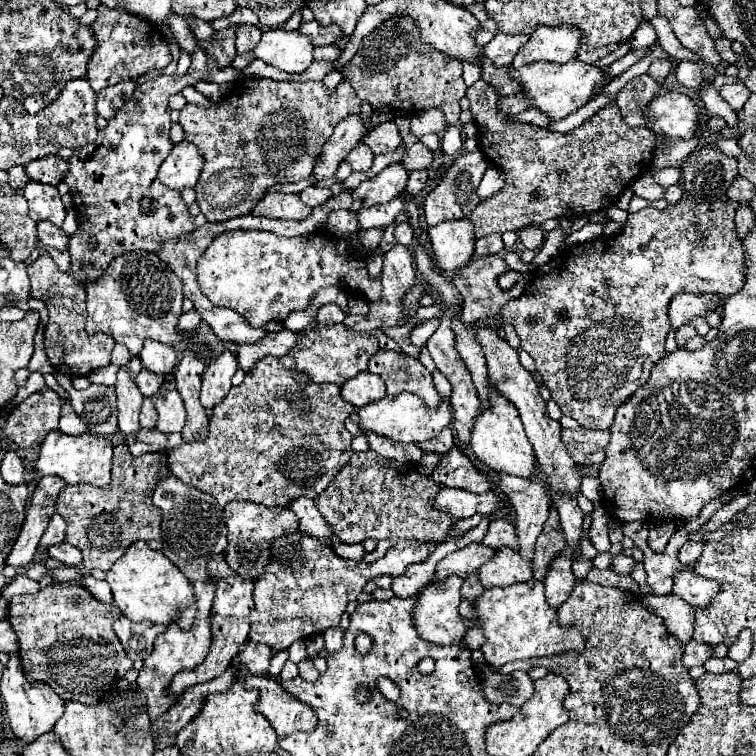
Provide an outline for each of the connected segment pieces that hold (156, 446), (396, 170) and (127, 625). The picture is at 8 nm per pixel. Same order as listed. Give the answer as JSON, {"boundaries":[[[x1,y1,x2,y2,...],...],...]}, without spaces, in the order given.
{"boundaries":[[[139,429,135,435,127,437,127,447,133,455,143,455,143,453,151,453,151,451,165,451,167,449,167,435,163,435,157,429]],[[403,163,389,165,379,175,367,179,355,191,351,191,353,205,349,211,357,215,359,209,363,207,373,207,391,201,405,189,405,183,407,183,407,169,403,167]],[[121,617,115,623,115,633,121,639,121,645,129,659,133,661,143,661,147,655,153,651,153,641,157,635,161,635,167,627,165,625,155,625,155,623,135,623,127,617]]]}

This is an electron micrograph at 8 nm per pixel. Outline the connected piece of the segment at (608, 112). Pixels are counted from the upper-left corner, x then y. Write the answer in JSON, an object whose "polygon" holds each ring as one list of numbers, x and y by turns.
{"polygon":[[479,79,473,87,467,89,467,99,471,101,473,119,479,125,481,151,493,165,497,165,505,173,505,187,499,191,499,195,481,201,479,207,471,213,477,239,489,233,511,231,511,225,513,227,541,225,545,219,561,219,561,217,575,217,575,215,587,217,593,211,607,209,615,203,615,199,619,199,619,195,627,187,631,187,631,183,639,175,643,175,651,167,653,151,655,151,655,135,651,135,647,127,629,127,623,115,619,113,615,101,611,101,609,107,589,117,579,129,561,135,541,127,533,131,533,125,507,123,507,115,499,113,497,109,499,93,495,93,495,89,489,87,483,79]]}

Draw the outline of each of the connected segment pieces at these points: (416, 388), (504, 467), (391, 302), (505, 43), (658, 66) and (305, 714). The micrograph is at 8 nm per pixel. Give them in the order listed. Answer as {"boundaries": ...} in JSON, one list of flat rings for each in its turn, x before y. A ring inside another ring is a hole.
{"boundaries":[[[379,351,371,357,367,371,377,373,387,383,389,397,407,391,417,395,431,409,439,407,441,403,441,395,435,391,431,373,421,365,419,359,395,351]],[[497,391,491,393,491,409,483,409,483,413,477,417,477,423,471,435,471,449,475,451,479,461,483,461,487,467,495,471,517,475,523,479,531,479,535,475,535,453,531,451,531,443,523,431,519,413]],[[395,245,389,253,383,255,383,273,381,273,381,285,383,285,383,291,381,291,381,299,375,301,375,303,369,303,369,313,367,315,347,315,345,317,345,325,353,331,361,331,361,333,367,333,367,331,373,331,373,329,379,329,379,327,401,327,405,325,405,315,403,315,403,295,415,287,415,279,417,279,417,271,413,267,413,257,411,257,411,251,405,247,405,245]],[[497,33,491,43,483,47,483,55,497,67,509,67,517,51,527,43,527,35]],[[659,59,659,61,655,61,655,63,649,67,649,71,647,71,647,75,653,77,659,85,665,85,665,79,669,77,669,73,671,73,671,63,669,63,669,59]],[[247,675,243,685,259,691,259,703,255,705,255,711,271,723,277,737,285,737,295,731,309,733,317,725,315,711,303,705,299,699,293,699,275,679,265,675]]]}

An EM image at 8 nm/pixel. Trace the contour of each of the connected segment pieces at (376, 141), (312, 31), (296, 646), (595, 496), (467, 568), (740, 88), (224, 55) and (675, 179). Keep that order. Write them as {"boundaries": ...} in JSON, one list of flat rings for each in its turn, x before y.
{"boundaries":[[[387,121,387,123,373,127,369,137,365,139,365,145,369,145,375,155,387,153,387,151,397,151,401,143,403,143,403,139,401,139,399,129,393,121]],[[315,19,303,21,297,31,307,35,313,45,323,45,323,47,327,47,339,39,339,27,321,27]],[[304,641,293,643,293,645,289,647,288,651,289,660,293,661,295,664,308,657,306,652,306,643]],[[593,477,583,479,583,495,587,499,591,499,593,503,599,503,601,501,601,483,599,483,599,479,593,479]],[[469,543,463,549,449,553,445,559,437,563,433,579,445,579,449,575,465,577,467,573,477,573,483,563,487,563,495,551,491,547,483,547,483,543]],[[733,83,733,85,725,85,721,89,721,97,731,105,733,111,741,111,745,101,749,99,747,95,747,87,743,83]],[[231,25,223,31,217,31,215,39,211,39,207,43,199,43,199,45,203,45,203,51,207,51,207,55,211,55,211,59,215,59,217,67,221,67,221,69,229,67,237,55,235,33,237,33,237,25]],[[665,167,665,169,653,169,651,177,655,179,655,183,659,183,663,189,677,185,681,179,681,171,675,167]]]}

